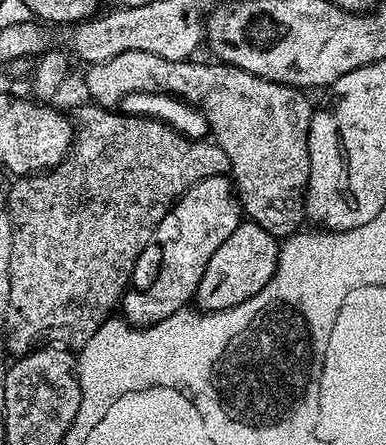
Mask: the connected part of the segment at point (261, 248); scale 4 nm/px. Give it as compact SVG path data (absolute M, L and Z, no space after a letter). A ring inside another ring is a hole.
M253 222L239 223L224 246L220 246L216 254L212 254L212 262L208 262L204 278L200 278L196 295L197 307L202 312L219 312L260 294L260 290L264 290L264 286L268 286L268 282L274 277L279 247L279 241L260 225Z

